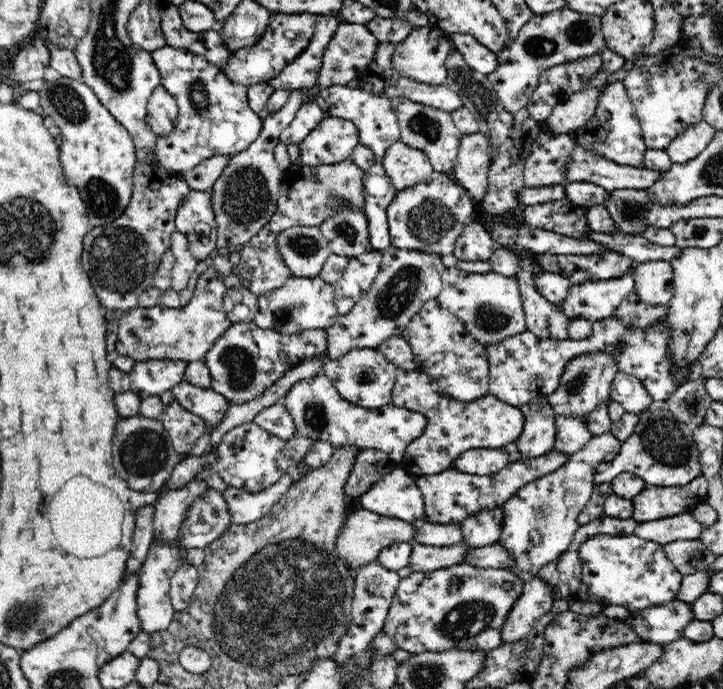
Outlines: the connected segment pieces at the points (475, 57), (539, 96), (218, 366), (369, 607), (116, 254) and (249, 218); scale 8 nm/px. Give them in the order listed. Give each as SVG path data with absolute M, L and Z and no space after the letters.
M462 33L449 34L451 46L464 58L464 62L474 71L489 75L496 70L497 54L480 44L472 35Z
M598 54L544 70L526 106L529 118L538 123L544 122L556 105L562 104L575 92L590 88L587 80L596 74L601 66L602 59Z
M254 321L232 323L205 354L209 368L211 389L234 403L245 403L258 398L267 387L280 380L285 372L298 366L306 358L324 355L327 332L321 328L304 330L296 334L278 334L260 328Z
M377 559L359 566L353 573L355 587L351 606L352 623L346 634L340 638L338 652L332 657L332 660L338 666L344 665L348 658L362 657L363 654L361 653L364 653L369 648L372 640L384 628L392 597L395 595L401 579L396 571L384 568Z
M153 151L144 163L136 163L133 175L133 192L128 208L120 218L101 226L90 227L83 238L81 261L86 275L104 309L127 311L139 306L138 297L154 287L154 278L162 255L170 249L171 236L176 231L176 214L182 200L191 192L181 174L168 171L158 164Z
M301 89L290 91L288 100L282 108L269 113L263 119L260 134L243 152L232 155L228 166L220 174L220 178L212 186L212 211L216 215L217 248L236 251L243 247L261 228L267 227L268 222L277 210L277 198L283 188L284 174L275 162L274 148L280 142L280 133L296 116L298 109L303 105L304 95Z

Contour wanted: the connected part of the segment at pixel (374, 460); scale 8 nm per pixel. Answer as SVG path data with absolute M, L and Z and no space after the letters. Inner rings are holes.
M373 448L359 451L344 485L345 494L363 495L371 484L382 480L396 468L400 468L399 462L390 460L385 452Z

